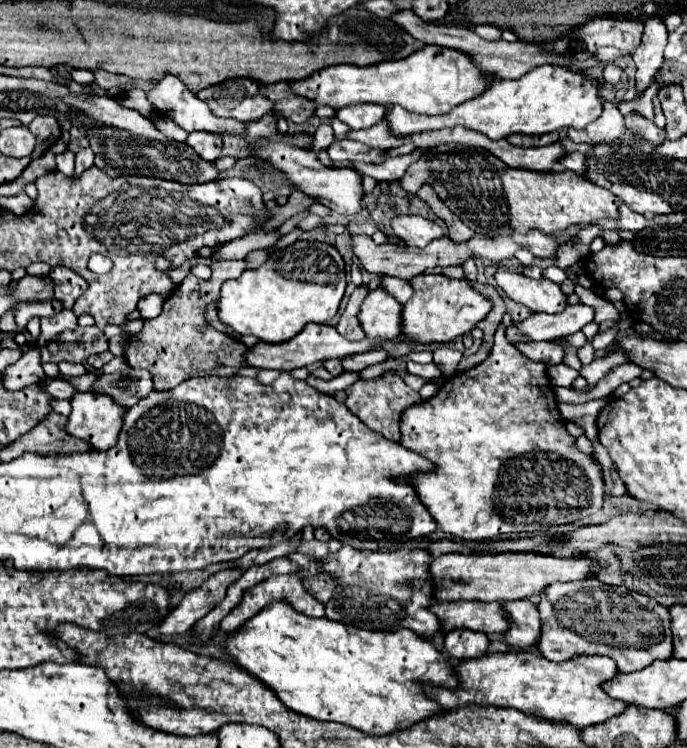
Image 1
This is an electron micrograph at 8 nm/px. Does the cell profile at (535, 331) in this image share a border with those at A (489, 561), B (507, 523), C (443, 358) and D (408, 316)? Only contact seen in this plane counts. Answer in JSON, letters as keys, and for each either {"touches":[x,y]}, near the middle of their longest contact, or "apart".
{"A":"apart","B":{"touches":[507,338]},"C":"apart","D":"apart"}

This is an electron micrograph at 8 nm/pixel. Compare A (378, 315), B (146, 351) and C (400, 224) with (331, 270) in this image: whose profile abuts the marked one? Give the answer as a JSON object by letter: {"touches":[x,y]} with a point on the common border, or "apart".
{"A":"apart","B":{"touches":[226,281]},"C":"apart"}

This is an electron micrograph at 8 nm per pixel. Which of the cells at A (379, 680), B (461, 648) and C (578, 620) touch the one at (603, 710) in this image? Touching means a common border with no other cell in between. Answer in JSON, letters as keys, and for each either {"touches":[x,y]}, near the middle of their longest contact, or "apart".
{"A":{"touches":[449,688]},"B":{"touches":[472,658]},"C":{"touches":[579,656]}}

